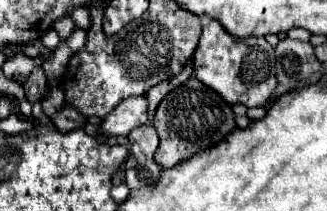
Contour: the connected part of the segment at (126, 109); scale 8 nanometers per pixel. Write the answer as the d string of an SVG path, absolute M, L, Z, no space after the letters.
M128 97L128 101L122 101L112 113L108 113L98 129L100 139L128 135L132 129L146 123L146 111L148 101L144 97Z

